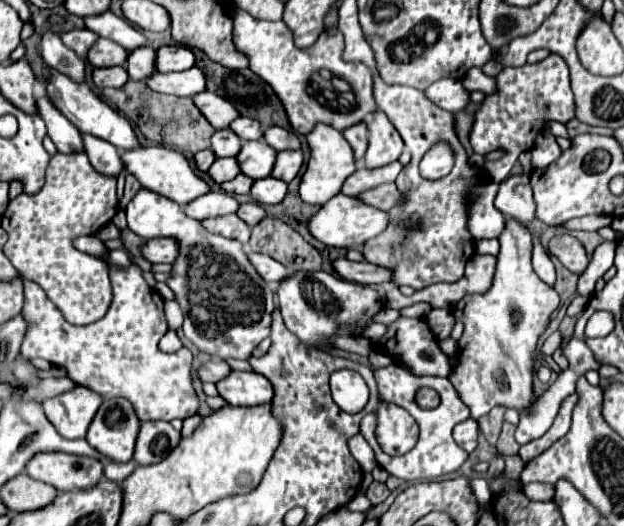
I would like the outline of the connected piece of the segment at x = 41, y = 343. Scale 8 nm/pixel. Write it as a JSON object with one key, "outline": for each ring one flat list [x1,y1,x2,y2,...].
{"outline":[[103,256,109,266,111,286,113,286,113,304,105,318,87,324,73,326,69,324,59,308,45,296,43,288,37,282,25,280,25,306,23,314,29,322,21,354,25,358,43,358,57,368,65,368,67,376,77,384,91,388,109,398,129,398,139,414,141,422,145,420,165,420,187,418,197,412,197,396,191,386,191,352,181,348,175,354,163,354,157,344,168,331,163,300,157,290,149,288,141,276,141,268,131,264,127,268,113,266,109,256]]}

